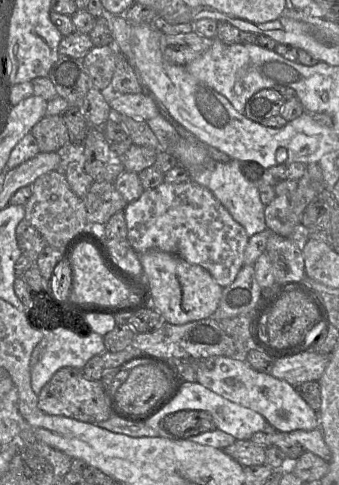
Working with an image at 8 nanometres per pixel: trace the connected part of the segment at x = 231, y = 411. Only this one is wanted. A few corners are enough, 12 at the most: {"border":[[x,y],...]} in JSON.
{"border":[[184,381],[178,396],[146,424],[175,439],[161,419],[180,410],[211,414],[216,429],[249,440],[267,424],[259,413]]}

